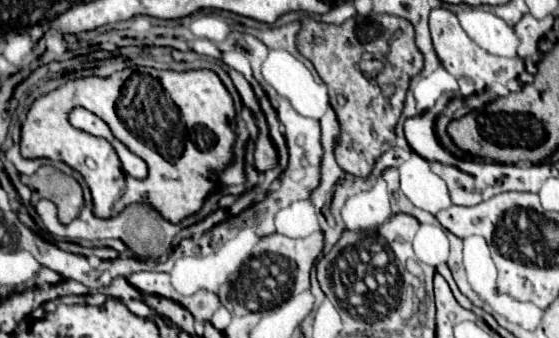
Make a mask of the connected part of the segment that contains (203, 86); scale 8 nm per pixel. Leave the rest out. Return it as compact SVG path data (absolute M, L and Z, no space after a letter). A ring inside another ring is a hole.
M143 68L143 72L149 76L147 94L145 88L135 88L135 72L129 70L125 74L115 72L107 78L67 80L57 90L39 96L31 104L21 128L21 156L61 160L81 172L91 188L97 216L111 218L125 206L141 202L177 224L201 208L207 194L217 186L213 170L225 168L233 158L233 98L211 70L175 72ZM71 106L83 106L99 116L115 138L147 162L147 178L137 180L123 172L107 140L73 128L67 120Z

